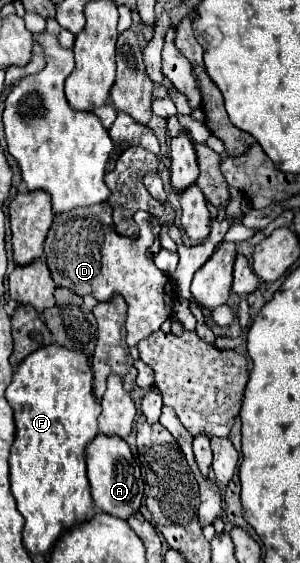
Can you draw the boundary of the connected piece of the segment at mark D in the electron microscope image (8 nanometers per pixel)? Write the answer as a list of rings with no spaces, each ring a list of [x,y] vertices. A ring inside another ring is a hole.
[[[97,204],[87,208],[77,208],[55,216],[49,236],[45,240],[45,262],[51,270],[51,276],[57,286],[69,288],[79,296],[91,294],[97,302],[109,302],[115,294],[121,294],[129,304],[127,310],[127,344],[129,348],[137,346],[139,340],[149,338],[159,326],[173,316],[173,306],[165,304],[165,286],[169,280],[163,274],[153,258],[145,256],[145,250],[155,241],[150,222],[151,214],[137,211],[136,217],[140,228],[139,238],[123,238],[113,230],[111,206]],[[105,252],[111,252],[111,264],[105,260]]]

